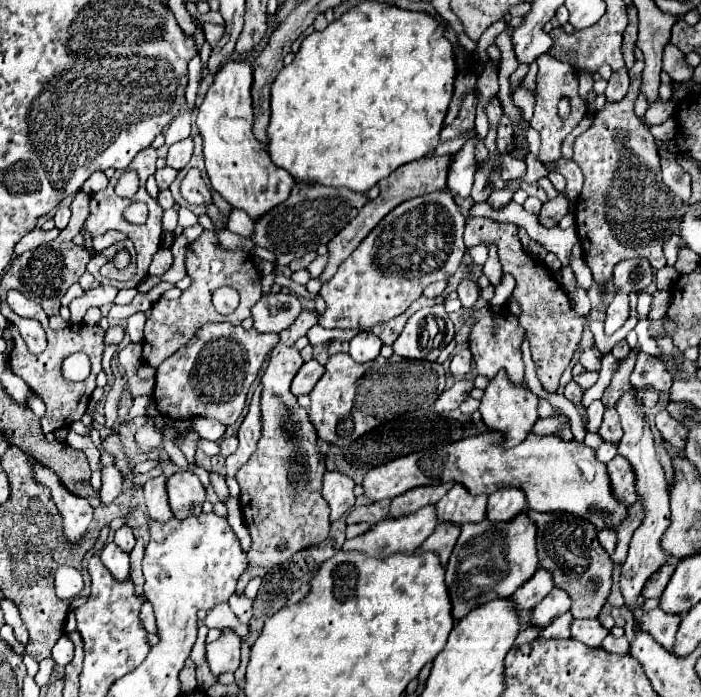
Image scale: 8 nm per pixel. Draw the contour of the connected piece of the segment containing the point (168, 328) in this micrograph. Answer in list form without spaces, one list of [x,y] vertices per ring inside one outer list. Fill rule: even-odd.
[[[205,231],[197,241],[189,243],[185,253],[185,267],[187,267],[187,275],[193,279],[191,287],[187,287],[179,299],[167,301],[160,298],[151,307],[151,315],[145,325],[143,351],[141,351],[143,361],[151,367],[159,367],[169,355],[173,355],[181,345],[185,345],[201,325],[209,321],[229,321],[231,325],[239,325],[245,317],[249,317],[249,309],[261,297],[261,275],[255,271],[253,259],[243,251],[219,249],[219,239],[211,231]],[[225,285],[241,295],[241,303],[231,315],[219,315],[211,305],[211,293],[217,287],[225,287]]]

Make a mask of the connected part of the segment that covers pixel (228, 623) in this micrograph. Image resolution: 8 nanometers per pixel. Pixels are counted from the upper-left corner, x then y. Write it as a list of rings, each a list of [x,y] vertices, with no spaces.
[[[221,603],[217,607],[213,607],[207,617],[205,617],[205,625],[211,629],[211,627],[219,627],[219,629],[225,629],[225,627],[231,627],[242,638],[247,640],[249,638],[249,628],[246,625],[242,625],[237,621],[237,617],[233,615],[233,611],[229,609],[227,603]]]

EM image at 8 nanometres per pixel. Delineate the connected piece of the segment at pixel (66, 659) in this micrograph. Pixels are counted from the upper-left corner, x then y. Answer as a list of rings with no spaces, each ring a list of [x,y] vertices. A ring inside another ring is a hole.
[[[61,635],[61,639],[55,643],[53,647],[53,659],[59,667],[65,667],[71,663],[73,659],[73,643],[69,641],[67,635]]]

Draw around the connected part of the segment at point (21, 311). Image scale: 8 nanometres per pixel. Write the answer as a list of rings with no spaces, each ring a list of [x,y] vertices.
[[[11,291],[7,295],[7,303],[13,305],[13,311],[21,317],[31,317],[31,319],[37,319],[37,321],[47,321],[47,315],[45,311],[31,299],[23,297],[21,291]]]

